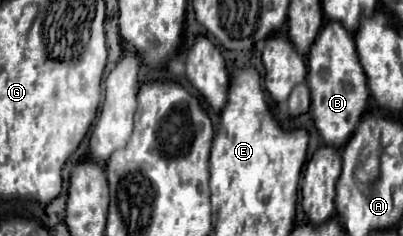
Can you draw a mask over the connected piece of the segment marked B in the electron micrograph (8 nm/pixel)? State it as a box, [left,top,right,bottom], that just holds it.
[306,21,368,147]

